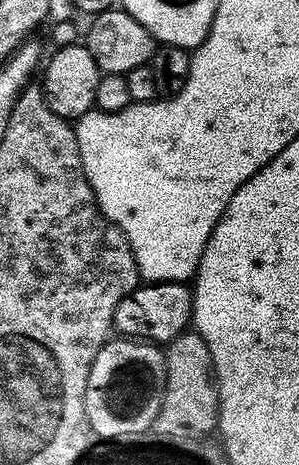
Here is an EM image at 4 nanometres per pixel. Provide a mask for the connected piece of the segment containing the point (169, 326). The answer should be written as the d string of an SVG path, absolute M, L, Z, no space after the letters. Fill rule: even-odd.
M181 281L140 283L113 311L113 329L120 338L150 341L160 347L188 332L192 324L193 289Z

